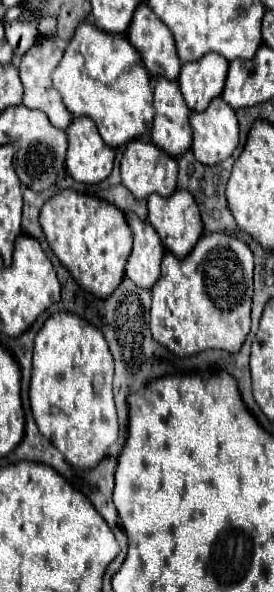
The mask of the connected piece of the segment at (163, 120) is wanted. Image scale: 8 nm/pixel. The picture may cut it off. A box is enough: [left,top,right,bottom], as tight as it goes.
[152,76,192,158]

